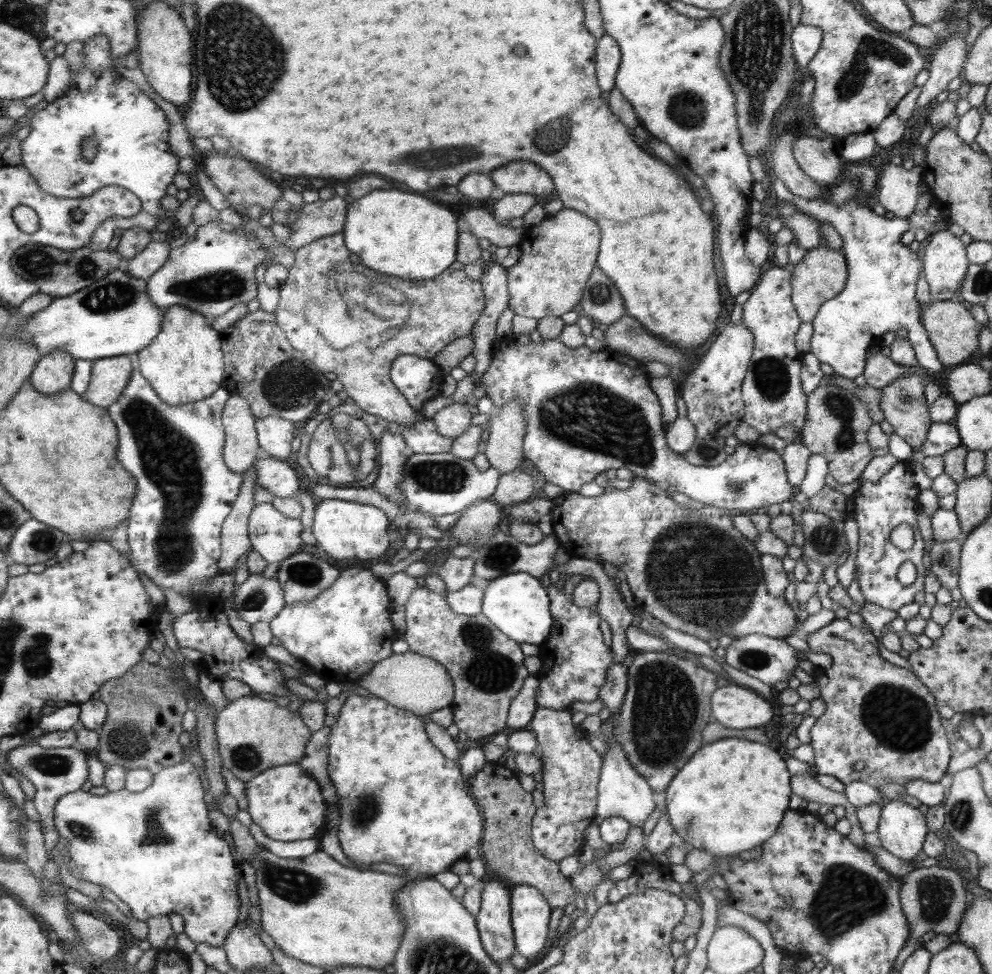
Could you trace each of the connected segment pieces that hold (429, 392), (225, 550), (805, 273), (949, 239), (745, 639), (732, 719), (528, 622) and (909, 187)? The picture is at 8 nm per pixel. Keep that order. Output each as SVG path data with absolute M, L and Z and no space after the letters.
M404 354L394 359L389 375L408 405L420 413L428 400L441 396L441 384L446 373L433 360Z
M252 466L242 474L240 494L232 504L230 514L226 516L221 528L221 555L218 561L218 574L235 571L236 562L251 549L248 538L248 520L254 508L254 485L256 468Z
M824 244L814 249L809 249L800 263L794 266L791 272L791 302L795 307L801 322L808 324L814 321L819 309L830 300L833 300L847 282L847 263L840 250L834 250Z
M938 230L931 237L922 260L931 298L955 300L969 268L966 247L948 230Z
M749 634L734 637L725 649L724 664L754 676L770 687L778 684L778 682L790 680L794 676L794 670L798 668L798 650L791 647L784 639L775 639L763 634Z
M730 684L718 687L710 697L712 716L728 728L756 728L774 716L770 702L753 690Z
M515 572L506 576L501 574L482 585L484 598L481 612L498 630L518 643L542 645L547 640L554 619L550 612L550 597L540 579L527 572Z
M888 163L876 182L875 193L878 202L894 216L900 218L910 216L915 212L919 200L922 172L921 167L906 170L902 165Z

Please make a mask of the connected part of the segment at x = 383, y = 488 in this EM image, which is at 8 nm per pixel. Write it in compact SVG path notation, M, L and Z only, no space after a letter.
M386 429L378 442L378 478L374 482L374 489L386 495L396 503L406 503L406 496L400 492L400 479L404 463L414 454L405 440L398 434Z

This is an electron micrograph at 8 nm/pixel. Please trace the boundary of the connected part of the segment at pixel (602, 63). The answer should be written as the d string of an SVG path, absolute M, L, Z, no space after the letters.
M606 34L597 39L595 52L595 74L601 91L611 91L621 61L618 42Z

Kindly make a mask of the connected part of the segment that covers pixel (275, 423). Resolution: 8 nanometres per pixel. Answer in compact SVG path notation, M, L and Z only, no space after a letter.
M270 416L256 419L255 427L262 454L279 458L282 461L290 456L292 453L290 443L300 425L278 416Z

